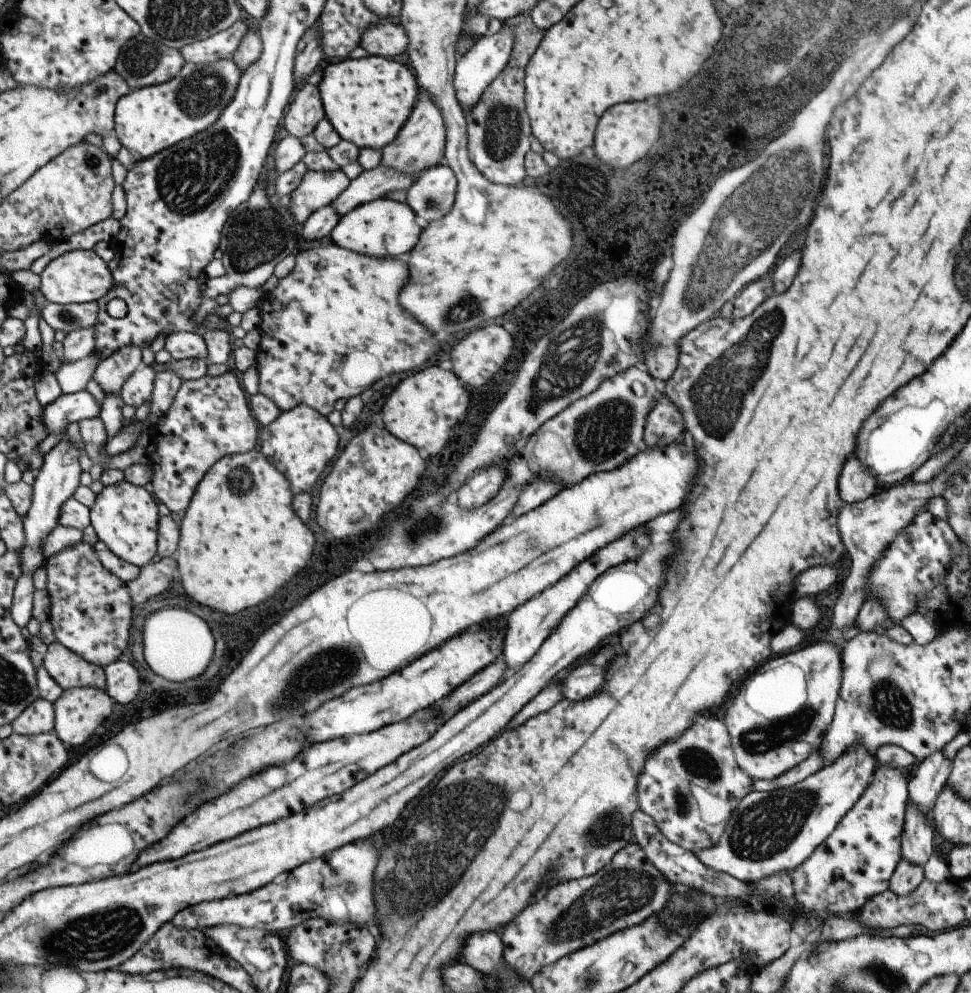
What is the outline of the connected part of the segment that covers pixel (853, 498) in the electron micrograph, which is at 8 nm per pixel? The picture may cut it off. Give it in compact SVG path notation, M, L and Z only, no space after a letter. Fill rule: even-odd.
M851 456L839 474L837 492L843 502L851 504L869 498L874 494L875 486L877 486L875 478L863 468L863 464L857 462L857 458Z

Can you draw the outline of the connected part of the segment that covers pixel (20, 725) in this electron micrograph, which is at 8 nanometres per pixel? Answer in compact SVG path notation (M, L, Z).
M38 697L11 722L12 733L32 736L54 731L54 712L51 702Z

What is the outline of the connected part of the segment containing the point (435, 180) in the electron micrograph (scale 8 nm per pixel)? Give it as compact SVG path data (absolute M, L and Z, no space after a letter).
M435 165L421 171L406 191L405 202L411 207L415 216L419 216L419 218L423 218L427 222L439 220L453 206L456 178L453 171L447 165Z

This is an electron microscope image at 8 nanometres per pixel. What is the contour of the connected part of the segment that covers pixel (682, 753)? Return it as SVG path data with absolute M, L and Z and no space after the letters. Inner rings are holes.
M707 718L705 724L693 724L677 740L659 746L645 760L643 774L639 774L636 786L639 810L652 818L669 842L691 852L708 849L719 840L738 802L751 791L752 778L737 766L727 729L715 718Z

